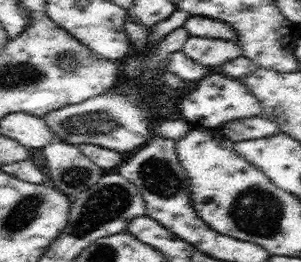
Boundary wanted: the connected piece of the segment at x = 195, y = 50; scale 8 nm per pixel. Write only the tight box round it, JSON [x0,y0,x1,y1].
[184,36,244,69]

